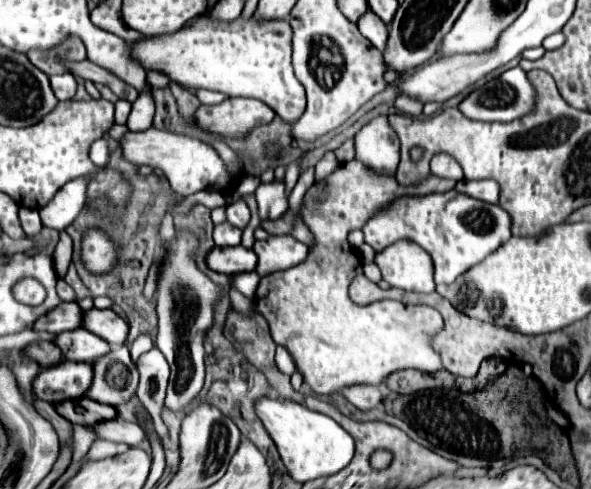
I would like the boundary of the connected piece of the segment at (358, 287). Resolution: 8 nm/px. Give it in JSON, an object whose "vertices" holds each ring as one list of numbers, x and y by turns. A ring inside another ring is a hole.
{"vertices":[[358,276,354,278,354,282,350,284,350,298,356,304,370,304,370,302,378,302,378,300,398,300,400,290,398,288,390,288,390,290,382,290,378,284,370,282,366,276]]}

